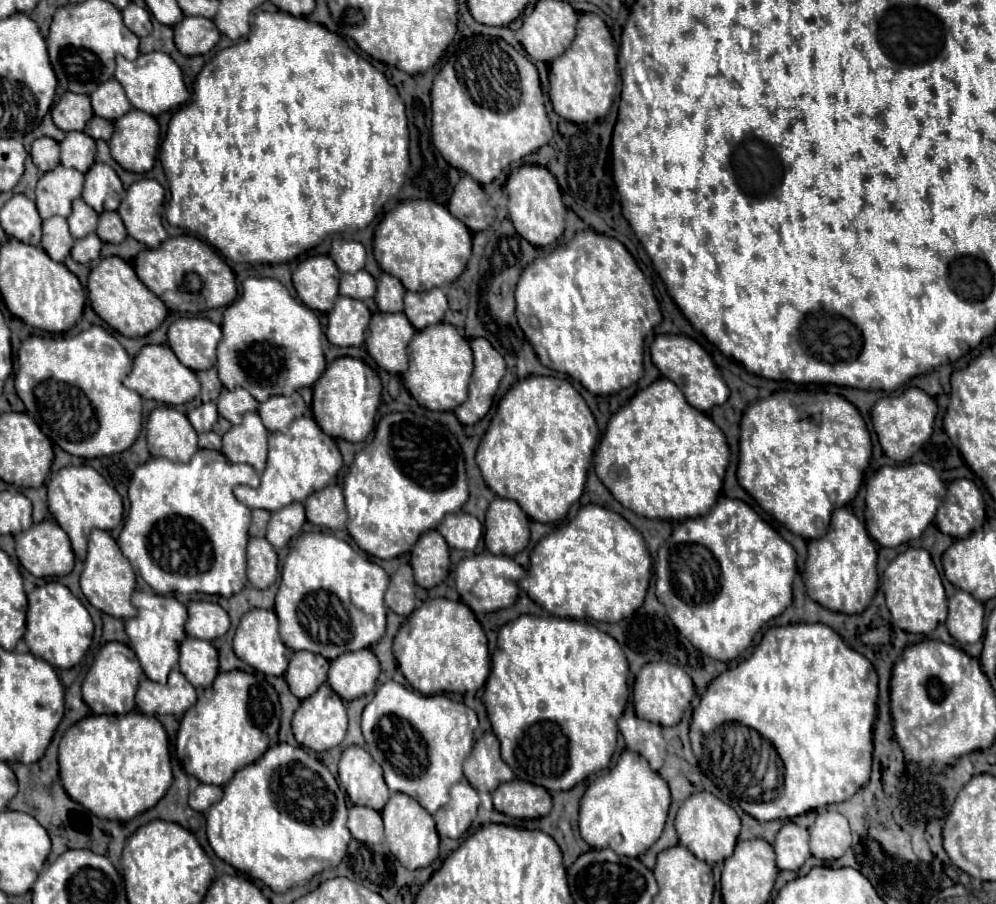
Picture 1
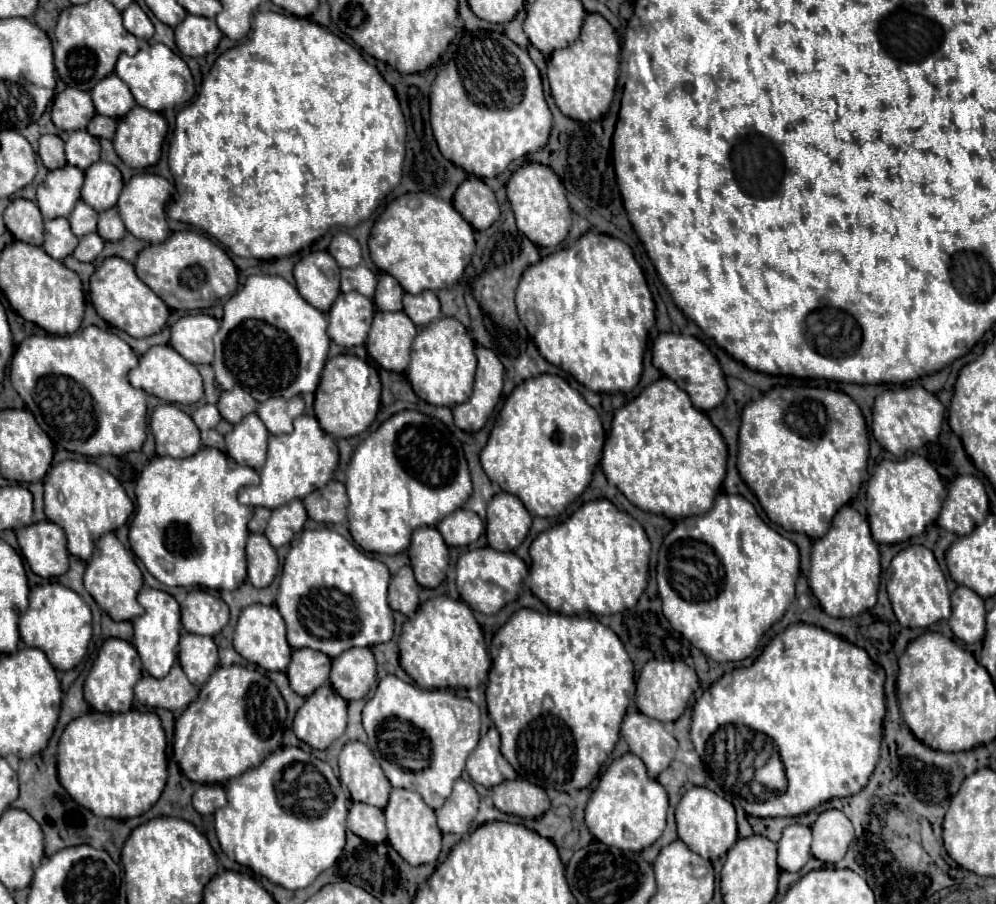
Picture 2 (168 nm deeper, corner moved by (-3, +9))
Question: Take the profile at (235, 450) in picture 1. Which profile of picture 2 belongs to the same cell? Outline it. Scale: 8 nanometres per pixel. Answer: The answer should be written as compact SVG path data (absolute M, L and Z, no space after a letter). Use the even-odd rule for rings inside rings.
M256 412L242 418L240 424L226 434L226 454L242 466L262 470L266 462L268 430Z

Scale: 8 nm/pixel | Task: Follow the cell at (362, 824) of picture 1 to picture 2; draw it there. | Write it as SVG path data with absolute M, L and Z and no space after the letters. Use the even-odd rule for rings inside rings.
M354 802L348 812L348 830L360 836L366 842L384 842L386 840L386 820L384 812L376 806Z

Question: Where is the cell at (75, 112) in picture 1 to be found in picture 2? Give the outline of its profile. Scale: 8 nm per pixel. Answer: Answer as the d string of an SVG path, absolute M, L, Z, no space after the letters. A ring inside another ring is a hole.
M66 88L54 98L52 122L62 130L84 130L94 116L94 104L88 92Z

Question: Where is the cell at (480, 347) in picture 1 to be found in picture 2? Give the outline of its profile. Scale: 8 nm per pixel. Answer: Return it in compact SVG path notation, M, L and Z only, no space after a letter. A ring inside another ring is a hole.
M476 346L476 356L478 356L478 368L476 368L474 392L464 404L452 408L456 426L468 432L476 432L486 424L488 416L498 404L504 382L504 366L490 348Z

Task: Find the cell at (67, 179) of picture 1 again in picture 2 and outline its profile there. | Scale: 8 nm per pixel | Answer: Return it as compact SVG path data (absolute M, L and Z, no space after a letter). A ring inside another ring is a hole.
M62 166L50 170L44 182L38 186L38 208L44 218L68 218L74 204L80 200L80 190L84 184L84 172L76 166Z

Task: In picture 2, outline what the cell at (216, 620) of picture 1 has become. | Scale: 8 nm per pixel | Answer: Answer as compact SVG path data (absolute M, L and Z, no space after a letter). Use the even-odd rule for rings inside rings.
M204 590L188 592L182 606L182 626L192 634L214 636L228 624L228 606L222 598Z

